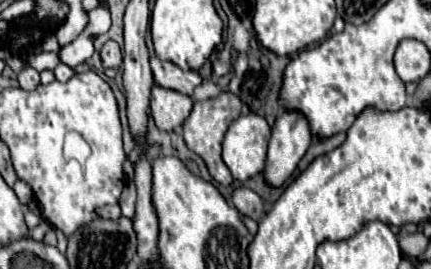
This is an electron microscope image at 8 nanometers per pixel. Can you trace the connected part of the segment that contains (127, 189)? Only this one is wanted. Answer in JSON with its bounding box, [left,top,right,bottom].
[120,182,136,216]

